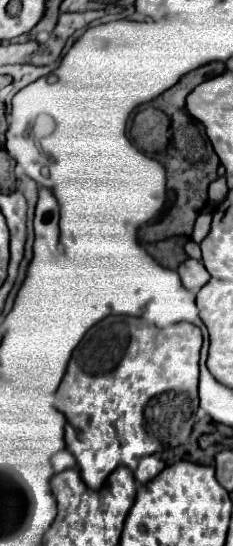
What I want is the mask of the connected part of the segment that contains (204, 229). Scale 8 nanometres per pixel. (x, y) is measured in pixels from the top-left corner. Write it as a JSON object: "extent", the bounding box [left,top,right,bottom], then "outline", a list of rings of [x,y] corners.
{"extent":[192,210,212,244],"outline":[[[204,210],[204,212],[198,216],[196,226],[194,226],[194,232],[192,232],[192,240],[194,240],[196,244],[200,244],[200,242],[208,236],[208,232],[210,232],[210,224],[212,224],[212,212]]]}

